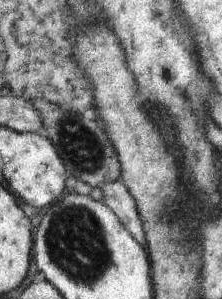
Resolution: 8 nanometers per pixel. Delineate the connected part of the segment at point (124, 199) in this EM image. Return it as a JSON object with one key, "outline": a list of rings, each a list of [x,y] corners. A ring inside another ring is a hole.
{"outline":[[[112,182],[112,184],[103,185],[102,189],[104,193],[102,202],[109,205],[120,220],[126,220],[126,228],[130,228],[130,232],[134,232],[134,236],[138,236],[138,240],[144,240],[142,222],[140,222],[136,204],[134,204],[132,196],[128,194],[126,186],[122,182]]]}

